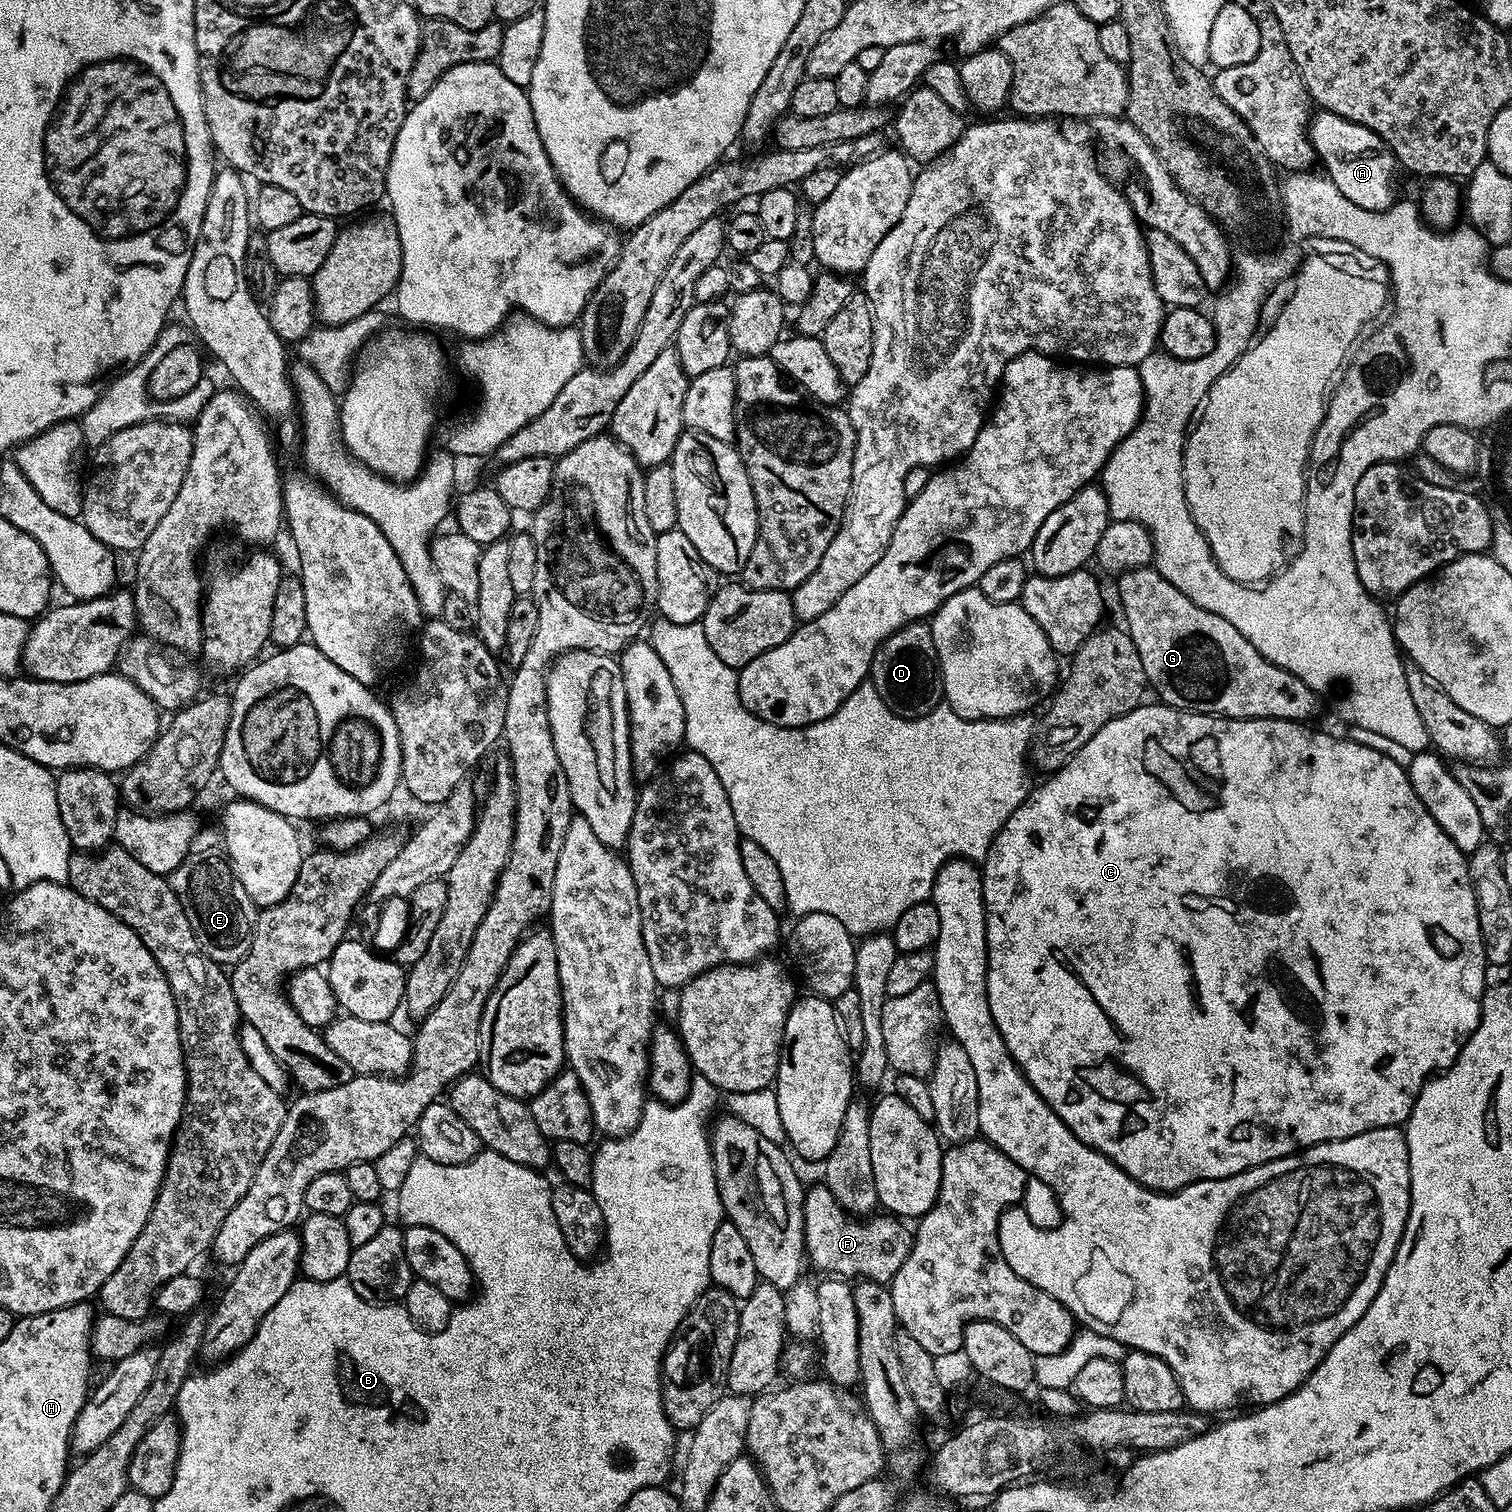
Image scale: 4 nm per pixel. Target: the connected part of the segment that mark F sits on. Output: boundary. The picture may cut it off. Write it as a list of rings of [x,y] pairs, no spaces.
[[[816,1182],[813,1188],[809,1187],[804,1193],[804,1251],[806,1253],[806,1260],[811,1267],[813,1264],[818,1271],[824,1272],[820,1274],[827,1274],[832,1278],[863,1278],[865,1280],[873,1280],[885,1286],[891,1285],[894,1274],[898,1274],[898,1270],[902,1270],[902,1262],[906,1262],[906,1258],[912,1249],[912,1237],[914,1232],[911,1227],[907,1228],[904,1224],[907,1223],[905,1223],[903,1219],[897,1218],[891,1214],[872,1214],[867,1218],[857,1218],[855,1215],[845,1212],[843,1206],[836,1201],[834,1194],[830,1194],[830,1190],[823,1182]]]

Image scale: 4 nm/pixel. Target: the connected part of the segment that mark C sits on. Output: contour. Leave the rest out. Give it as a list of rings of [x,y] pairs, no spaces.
[[[1144,702],[1144,703],[1141,703],[1141,705],[1140,705],[1140,707],[1138,707],[1138,708],[1136,708],[1136,709],[1134,709],[1134,710],[1133,710],[1133,711],[1132,711],[1132,712],[1128,712],[1128,713],[1127,713],[1127,714],[1126,714],[1126,715],[1124,715],[1124,716],[1119,716],[1119,717],[1118,717],[1118,718],[1114,718],[1114,719],[1113,719],[1113,720],[1111,720],[1111,721],[1110,721],[1110,722],[1106,722],[1106,726],[1102,726],[1102,730],[1098,730],[1098,734],[1094,734],[1094,738],[1090,738],[1090,742],[1086,742],[1086,746],[1082,746],[1082,750],[1078,750],[1078,751],[1077,751],[1077,752],[1076,752],[1076,753],[1075,753],[1075,754],[1073,754],[1073,755],[1072,755],[1072,757],[1071,757],[1071,758],[1069,758],[1069,760],[1067,760],[1067,762],[1066,762],[1066,763],[1065,763],[1065,764],[1064,764],[1064,765],[1063,765],[1063,766],[1061,766],[1061,768],[1059,768],[1059,769],[1058,769],[1058,770],[1057,770],[1057,771],[1056,771],[1056,772],[1053,772],[1053,773],[1051,773],[1051,775],[1049,775],[1049,776],[1048,776],[1048,777],[1047,777],[1047,778],[1044,778],[1044,779],[1041,779],[1041,780],[1044,780],[1044,781],[1042,781],[1042,782],[1041,782],[1041,784],[1040,784],[1040,785],[1038,785],[1038,786],[1037,786],[1037,788],[1036,788],[1036,785],[1035,785],[1035,787],[1033,787],[1033,788],[1032,788],[1032,789],[1031,789],[1031,791],[1029,791],[1029,794],[1028,794],[1028,796],[1027,796],[1027,797],[1026,797],[1026,799],[1024,799],[1024,801],[1022,801],[1022,802],[1021,802],[1021,803],[1020,803],[1020,805],[1019,805],[1019,806],[1018,806],[1018,810],[1014,810],[1014,814],[1010,814],[1010,818],[1006,818],[1006,822],[1005,822],[1005,823],[1004,823],[1004,825],[1003,825],[1003,826],[1002,826],[1002,830],[1001,830],[1001,831],[1000,831],[1000,832],[999,832],[999,834],[998,834],[998,835],[996,835],[996,837],[995,837],[995,838],[993,838],[993,839],[992,839],[992,844],[991,844],[991,846],[990,846],[990,847],[989,847],[989,848],[988,848],[988,856],[987,856],[987,857],[986,857],[986,859],[984,859],[984,861],[982,861],[982,879],[983,879],[983,882],[984,882],[984,913],[985,913],[985,914],[986,914],[986,942],[987,942],[987,943],[988,943],[988,977],[987,977],[987,978],[986,978],[986,990],[987,990],[987,991],[988,991],[988,1001],[989,1001],[989,1002],[990,1002],[990,1014],[994,1014],[994,1022],[995,1022],[995,1023],[996,1023],[996,1025],[997,1025],[997,1026],[998,1026],[998,1030],[999,1030],[999,1031],[1000,1031],[1000,1033],[1001,1033],[1001,1034],[1002,1034],[1002,1038],[1003,1038],[1003,1039],[1004,1039],[1004,1041],[1005,1041],[1005,1042],[1006,1042],[1006,1050],[1007,1050],[1007,1051],[1008,1051],[1008,1053],[1009,1053],[1009,1054],[1010,1054],[1010,1055],[1012,1055],[1012,1057],[1013,1057],[1013,1058],[1014,1058],[1014,1062],[1015,1062],[1015,1063],[1016,1063],[1016,1064],[1017,1064],[1017,1065],[1018,1065],[1018,1066],[1019,1066],[1019,1068],[1020,1068],[1020,1071],[1021,1071],[1021,1072],[1023,1072],[1023,1074],[1024,1074],[1024,1076],[1025,1076],[1025,1077],[1026,1077],[1026,1078],[1027,1078],[1027,1080],[1028,1080],[1028,1081],[1029,1081],[1029,1082],[1031,1082],[1031,1084],[1032,1084],[1032,1085],[1033,1085],[1033,1086],[1034,1086],[1034,1090],[1035,1090],[1035,1091],[1036,1091],[1036,1093],[1037,1093],[1037,1094],[1039,1094],[1039,1095],[1040,1095],[1040,1096],[1041,1096],[1041,1097],[1042,1097],[1042,1099],[1043,1099],[1043,1100],[1045,1100],[1045,1101],[1046,1101],[1046,1102],[1047,1102],[1047,1104],[1049,1104],[1049,1105],[1050,1105],[1050,1107],[1051,1107],[1051,1108],[1052,1108],[1052,1109],[1053,1109],[1053,1110],[1054,1110],[1054,1114],[1058,1114],[1058,1118],[1062,1118],[1062,1122],[1066,1122],[1066,1126],[1067,1126],[1067,1127],[1068,1127],[1068,1128],[1069,1128],[1069,1130],[1071,1130],[1071,1131],[1072,1131],[1072,1133],[1074,1133],[1074,1134],[1075,1134],[1075,1136],[1077,1136],[1077,1138],[1079,1138],[1079,1139],[1080,1139],[1080,1140],[1081,1140],[1081,1141],[1082,1141],[1082,1142],[1086,1142],[1086,1146],[1090,1146],[1090,1147],[1091,1147],[1091,1148],[1093,1148],[1093,1149],[1094,1149],[1094,1150],[1098,1150],[1098,1151],[1099,1151],[1099,1152],[1100,1152],[1100,1153],[1102,1153],[1102,1155],[1104,1155],[1104,1156],[1105,1156],[1105,1157],[1106,1157],[1106,1158],[1110,1158],[1110,1162],[1114,1162],[1114,1163],[1115,1163],[1115,1164],[1117,1164],[1117,1166],[1118,1166],[1118,1167],[1120,1167],[1120,1168],[1121,1168],[1121,1169],[1122,1169],[1122,1170],[1123,1170],[1123,1171],[1124,1171],[1124,1172],[1125,1172],[1125,1173],[1126,1173],[1126,1174],[1130,1174],[1130,1178],[1134,1178],[1134,1179],[1135,1179],[1135,1180],[1136,1180],[1136,1181],[1137,1181],[1137,1182],[1138,1182],[1138,1183],[1139,1183],[1139,1184],[1140,1184],[1140,1185],[1142,1185],[1142,1187],[1144,1187],[1144,1188],[1150,1188],[1150,1189],[1152,1189],[1152,1191],[1154,1191],[1154,1192],[1176,1192],[1176,1191],[1178,1191],[1178,1190],[1179,1190],[1179,1188],[1185,1188],[1185,1187],[1186,1187],[1186,1186],[1190,1186],[1190,1185],[1191,1185],[1191,1184],[1193,1184],[1193,1183],[1194,1183],[1194,1182],[1198,1182],[1198,1181],[1199,1181],[1199,1180],[1221,1180],[1221,1179],[1222,1179],[1222,1178],[1230,1178],[1230,1177],[1231,1177],[1231,1176],[1233,1176],[1233,1175],[1234,1175],[1234,1174],[1238,1174],[1238,1173],[1239,1173],[1239,1172],[1244,1172],[1244,1171],[1245,1171],[1245,1170],[1246,1170],[1246,1169],[1248,1169],[1248,1168],[1253,1168],[1253,1167],[1254,1167],[1254,1166],[1262,1166],[1262,1165],[1263,1165],[1263,1164],[1265,1164],[1265,1163],[1266,1163],[1266,1162],[1270,1162],[1270,1161],[1271,1161],[1271,1160],[1277,1160],[1277,1159],[1278,1159],[1278,1158],[1282,1158],[1282,1157],[1283,1157],[1283,1156],[1291,1156],[1291,1155],[1293,1155],[1293,1154],[1296,1154],[1296,1153],[1299,1153],[1299,1152],[1300,1152],[1300,1151],[1301,1151],[1301,1150],[1303,1150],[1303,1149],[1306,1149],[1306,1148],[1313,1148],[1313,1146],[1314,1146],[1314,1145],[1315,1145],[1315,1144],[1325,1144],[1325,1143],[1326,1143],[1326,1142],[1330,1142],[1330,1141],[1331,1141],[1331,1140],[1341,1140],[1341,1139],[1342,1139],[1342,1138],[1350,1138],[1350,1137],[1351,1137],[1351,1136],[1357,1136],[1357,1135],[1358,1135],[1358,1134],[1362,1134],[1362,1133],[1363,1133],[1363,1132],[1365,1132],[1365,1131],[1366,1131],[1366,1130],[1374,1130],[1374,1129],[1375,1129],[1375,1128],[1395,1128],[1395,1127],[1397,1127],[1397,1126],[1404,1126],[1404,1125],[1407,1125],[1407,1122],[1408,1122],[1408,1115],[1410,1115],[1410,1113],[1412,1113],[1412,1107],[1413,1107],[1413,1106],[1414,1106],[1414,1102],[1415,1102],[1415,1101],[1416,1101],[1416,1099],[1417,1099],[1417,1098],[1418,1098],[1418,1094],[1419,1094],[1419,1093],[1420,1093],[1420,1091],[1421,1091],[1421,1090],[1423,1090],[1423,1089],[1424,1089],[1424,1086],[1425,1086],[1425,1084],[1427,1084],[1427,1083],[1428,1083],[1428,1081],[1429,1081],[1429,1079],[1430,1079],[1430,1077],[1431,1077],[1431,1076],[1432,1076],[1432,1075],[1433,1075],[1433,1074],[1436,1074],[1436,1073],[1439,1073],[1439,1072],[1440,1072],[1440,1071],[1441,1071],[1441,1070],[1447,1070],[1447,1069],[1449,1069],[1449,1068],[1451,1068],[1451,1066],[1452,1066],[1452,1064],[1453,1064],[1453,1062],[1454,1062],[1454,1061],[1456,1061],[1456,1059],[1457,1059],[1457,1058],[1458,1058],[1458,1054],[1459,1054],[1459,1053],[1460,1053],[1460,1052],[1461,1052],[1461,1050],[1463,1050],[1463,1049],[1464,1049],[1464,1044],[1465,1044],[1465,1043],[1466,1043],[1466,1041],[1467,1041],[1467,1040],[1469,1040],[1469,1038],[1471,1038],[1471,1037],[1472,1037],[1472,1035],[1473,1035],[1473,1034],[1474,1034],[1474,1030],[1475,1030],[1475,1029],[1476,1029],[1476,1027],[1477,1027],[1477,1026],[1478,1026],[1478,1022],[1479,1022],[1479,1021],[1480,1021],[1480,1002],[1481,1002],[1481,1000],[1483,1000],[1483,998],[1484,998],[1484,993],[1485,993],[1485,991],[1486,991],[1486,987],[1485,987],[1485,985],[1484,985],[1484,967],[1485,967],[1485,965],[1486,965],[1486,961],[1485,961],[1485,958],[1484,958],[1484,939],[1483,939],[1483,938],[1482,938],[1482,930],[1481,930],[1481,929],[1480,929],[1480,923],[1479,923],[1479,922],[1478,922],[1478,906],[1477,906],[1477,905],[1476,905],[1476,892],[1475,892],[1475,891],[1474,891],[1474,890],[1473,890],[1473,888],[1472,888],[1472,879],[1471,879],[1471,878],[1470,878],[1470,874],[1469,874],[1469,873],[1468,873],[1468,861],[1467,861],[1467,859],[1466,859],[1466,856],[1465,856],[1465,853],[1463,853],[1463,852],[1460,852],[1460,851],[1459,851],[1459,850],[1458,850],[1458,846],[1454,846],[1454,842],[1450,842],[1450,834],[1446,834],[1446,830],[1442,830],[1442,826],[1438,826],[1438,822],[1434,822],[1434,818],[1430,818],[1430,810],[1426,810],[1426,806],[1422,806],[1422,802],[1421,802],[1421,801],[1420,801],[1420,799],[1419,799],[1419,798],[1418,798],[1418,794],[1414,794],[1414,786],[1410,786],[1410,778],[1409,778],[1409,777],[1408,777],[1408,769],[1407,769],[1407,767],[1405,767],[1405,765],[1404,765],[1404,764],[1403,764],[1403,763],[1401,763],[1401,764],[1399,764],[1399,762],[1398,762],[1398,761],[1396,761],[1396,760],[1395,760],[1395,758],[1394,758],[1394,757],[1392,757],[1392,756],[1387,756],[1387,754],[1386,754],[1386,753],[1384,753],[1384,752],[1379,752],[1379,750],[1378,750],[1378,749],[1376,749],[1376,748],[1371,748],[1371,746],[1370,746],[1370,745],[1368,745],[1368,744],[1359,744],[1359,742],[1358,742],[1358,741],[1356,741],[1356,740],[1343,740],[1343,738],[1342,738],[1342,737],[1340,737],[1340,736],[1331,736],[1331,734],[1330,734],[1330,733],[1328,733],[1328,732],[1315,732],[1315,730],[1314,730],[1314,729],[1312,729],[1312,728],[1308,728],[1308,727],[1312,727],[1312,726],[1309,726],[1309,725],[1308,725],[1308,724],[1307,724],[1307,723],[1304,723],[1304,722],[1301,722],[1301,721],[1298,721],[1298,720],[1231,720],[1231,719],[1230,719],[1230,718],[1226,718],[1226,717],[1225,717],[1225,716],[1211,716],[1211,715],[1210,715],[1210,714],[1206,714],[1206,713],[1205,713],[1205,712],[1185,712],[1185,711],[1184,711],[1184,709],[1183,709],[1183,708],[1171,708],[1171,707],[1170,707],[1170,705],[1169,705],[1169,704],[1166,704],[1166,703],[1163,703],[1163,702],[1155,702],[1155,703],[1156,703],[1156,704],[1148,704],[1148,703],[1149,703],[1149,702]]]

